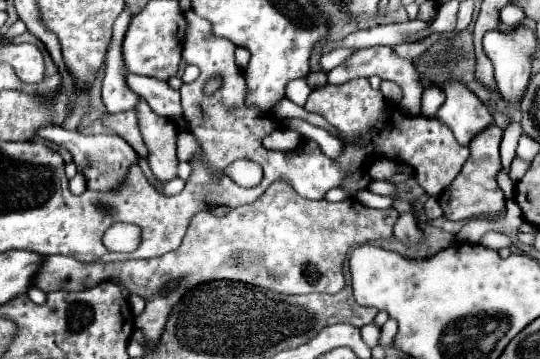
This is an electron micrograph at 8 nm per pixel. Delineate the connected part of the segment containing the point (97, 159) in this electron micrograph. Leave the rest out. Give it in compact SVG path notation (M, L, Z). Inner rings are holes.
M60 125L40 127L36 131L36 135L46 141L54 141L60 147L66 147L72 153L72 159L78 167L78 173L84 175L86 187L92 191L118 189L126 179L126 171L130 171L132 165L138 165L136 151L118 135L80 135L78 131L66 131Z

